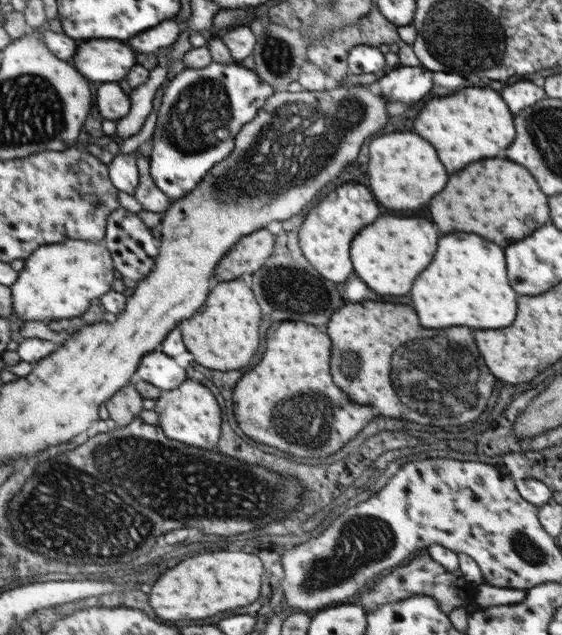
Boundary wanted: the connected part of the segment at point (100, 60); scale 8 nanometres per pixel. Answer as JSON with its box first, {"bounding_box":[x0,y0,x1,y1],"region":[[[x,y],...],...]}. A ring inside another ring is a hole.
{"bounding_box":[71,40,135,82],"region":[[[91,40],[91,42],[81,42],[77,44],[77,52],[71,60],[73,64],[77,64],[77,68],[81,68],[81,72],[85,72],[87,78],[91,78],[93,82],[120,82],[125,79],[129,68],[135,66],[135,52],[119,42],[119,40]]]}

